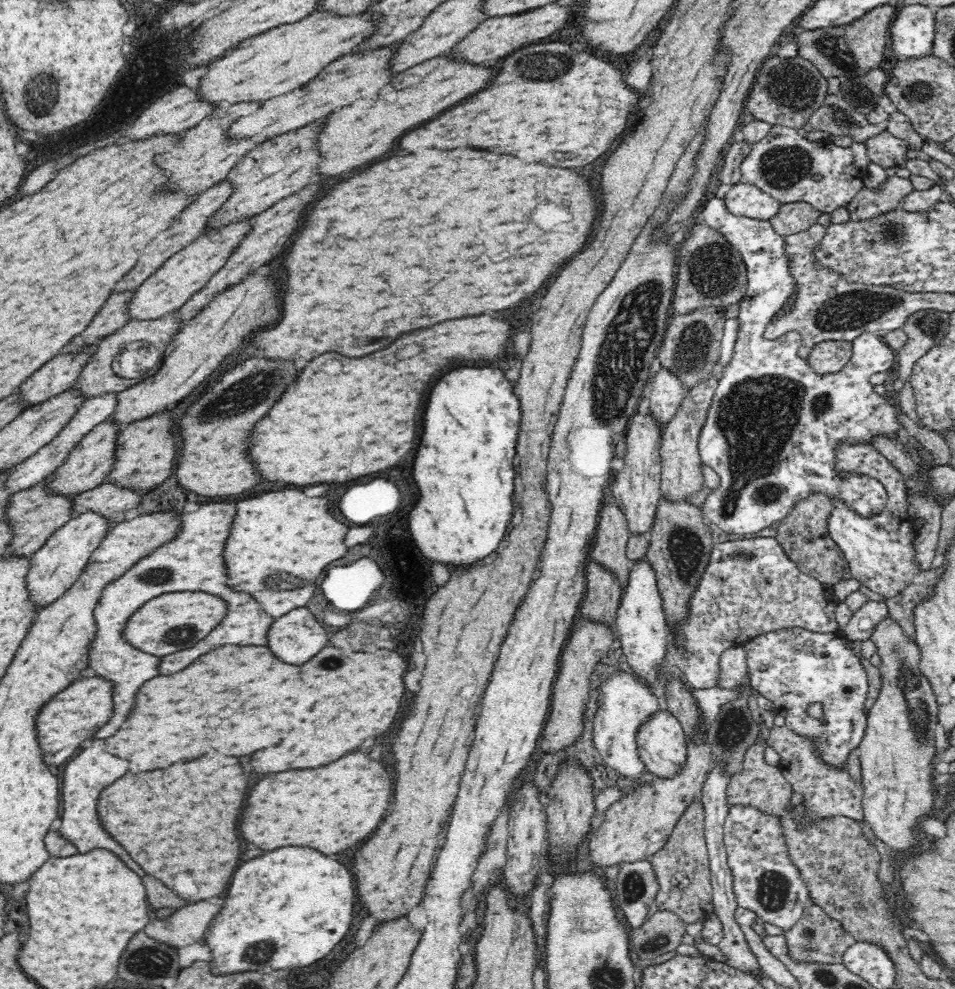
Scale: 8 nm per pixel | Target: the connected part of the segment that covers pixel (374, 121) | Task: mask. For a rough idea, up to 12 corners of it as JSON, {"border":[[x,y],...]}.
{"border":[[444,55],[324,118],[318,176],[382,156],[490,82]]}

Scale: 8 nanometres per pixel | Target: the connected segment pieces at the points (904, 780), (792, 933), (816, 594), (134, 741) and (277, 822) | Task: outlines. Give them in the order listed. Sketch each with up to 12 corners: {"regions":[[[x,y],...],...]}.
{"regions":[[[890,616],[857,747],[863,819],[898,852],[934,806],[939,710]],[[816,905],[783,934],[798,963],[843,964],[855,943]],[[775,537],[716,543],[666,638],[692,689],[770,630],[833,633],[833,587]],[[222,646],[136,694],[130,772],[248,756],[312,708],[300,666]],[[358,752],[270,774],[240,836],[262,850],[342,852],[392,798],[388,766]]]}

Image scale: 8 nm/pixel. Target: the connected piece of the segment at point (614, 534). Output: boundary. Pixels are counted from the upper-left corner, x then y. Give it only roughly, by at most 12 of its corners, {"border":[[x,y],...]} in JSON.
{"border":[[600,506],[590,557],[626,588],[631,560],[626,515]]}

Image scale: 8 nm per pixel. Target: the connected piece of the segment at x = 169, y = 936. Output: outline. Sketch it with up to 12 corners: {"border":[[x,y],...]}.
{"border":[[200,900],[150,920],[144,932],[172,949],[200,941],[222,904]]}

